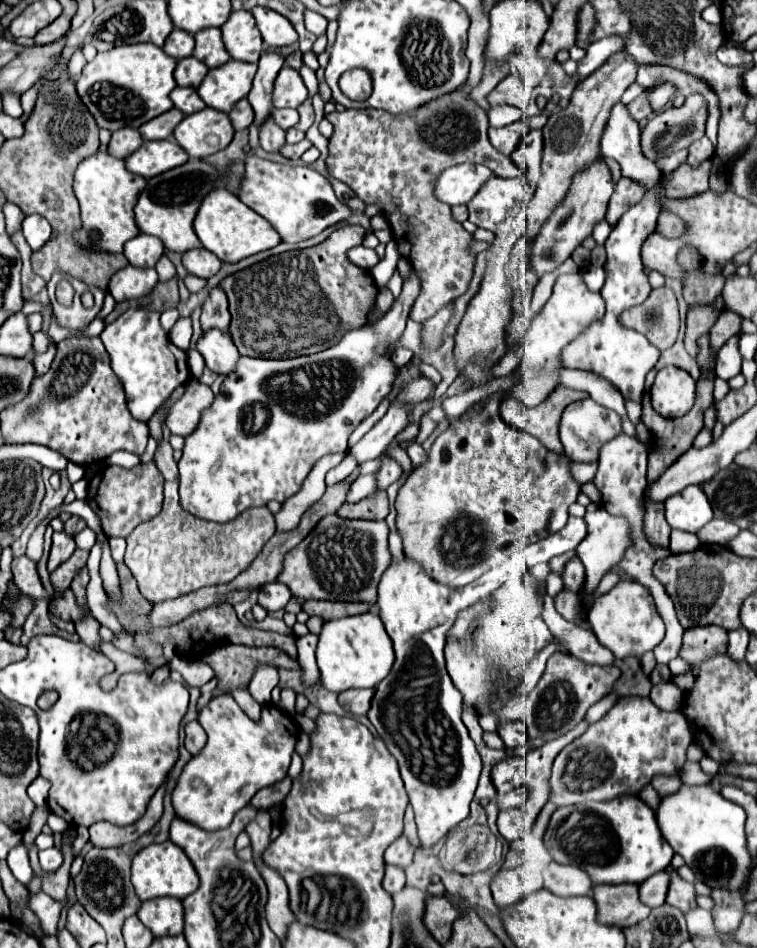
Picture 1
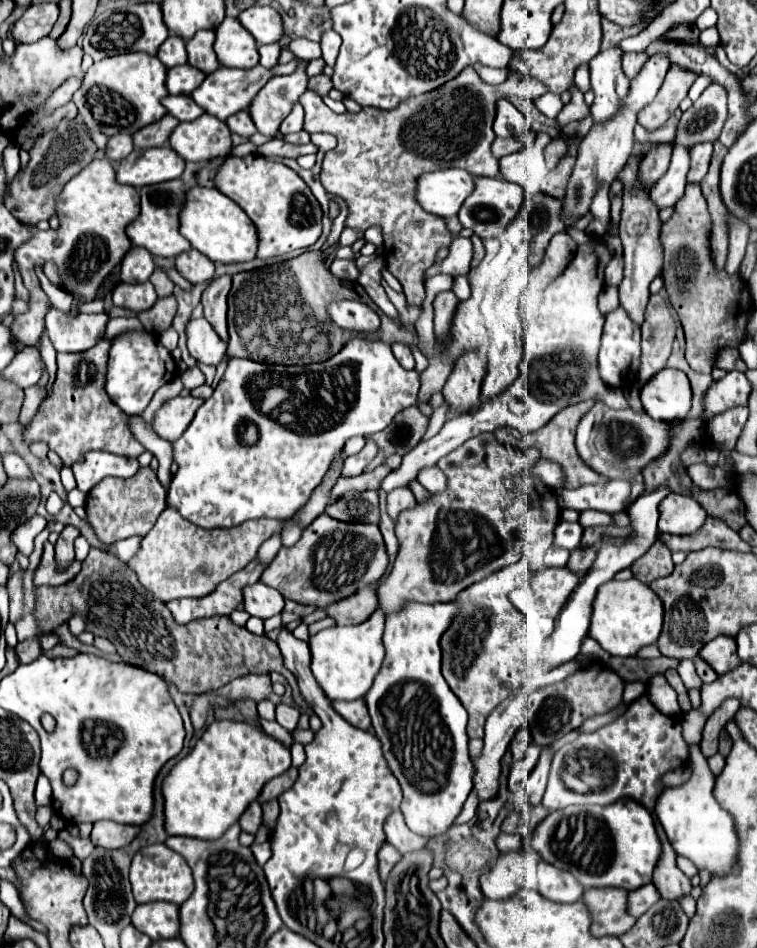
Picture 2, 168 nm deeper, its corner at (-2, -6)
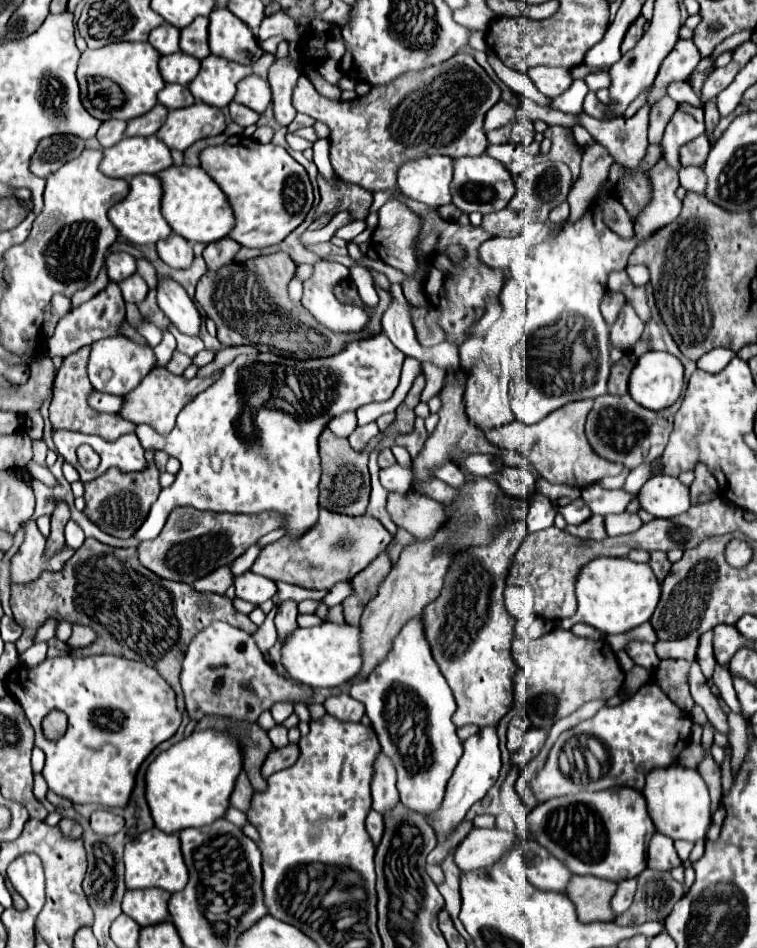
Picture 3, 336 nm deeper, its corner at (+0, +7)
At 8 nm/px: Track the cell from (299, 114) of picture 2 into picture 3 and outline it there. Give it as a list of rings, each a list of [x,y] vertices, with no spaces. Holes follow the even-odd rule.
[[[288,58],[276,60],[268,72],[268,82],[274,94],[274,102],[272,102],[274,118],[282,126],[288,126],[296,116],[296,108],[292,106],[292,94],[294,94],[298,76],[300,72],[292,66],[292,62],[288,62]]]

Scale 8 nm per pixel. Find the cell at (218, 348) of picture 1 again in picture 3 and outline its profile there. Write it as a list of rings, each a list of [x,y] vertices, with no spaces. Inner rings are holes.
[[[158,276],[158,306],[182,334],[200,336],[202,312],[178,282]]]

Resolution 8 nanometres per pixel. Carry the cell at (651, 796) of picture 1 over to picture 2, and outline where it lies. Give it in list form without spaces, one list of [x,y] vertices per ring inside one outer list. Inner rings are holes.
[[[652,813],[656,831],[662,841],[662,859],[658,861],[658,867],[654,869],[654,887],[658,889],[662,899],[676,901],[682,895],[688,895],[692,885],[690,879],[676,867],[676,851],[670,847],[663,827],[660,825],[655,813]]]

